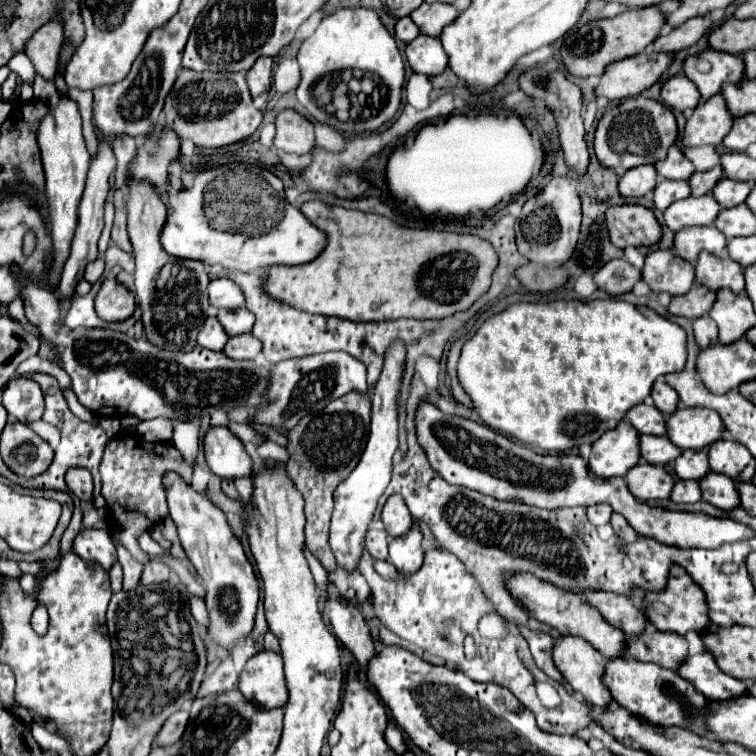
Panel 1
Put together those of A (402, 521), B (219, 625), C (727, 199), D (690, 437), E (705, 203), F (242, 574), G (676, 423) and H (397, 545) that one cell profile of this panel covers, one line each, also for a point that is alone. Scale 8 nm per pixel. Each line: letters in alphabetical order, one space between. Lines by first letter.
A
B F
C
D G
E
H

